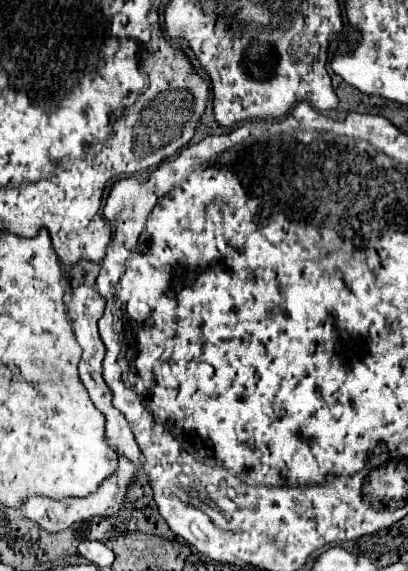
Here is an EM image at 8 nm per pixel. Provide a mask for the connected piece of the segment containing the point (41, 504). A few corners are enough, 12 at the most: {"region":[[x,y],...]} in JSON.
{"region":[[118,453],[86,497],[28,497],[22,511],[50,533],[96,515],[116,515],[136,467]]}

